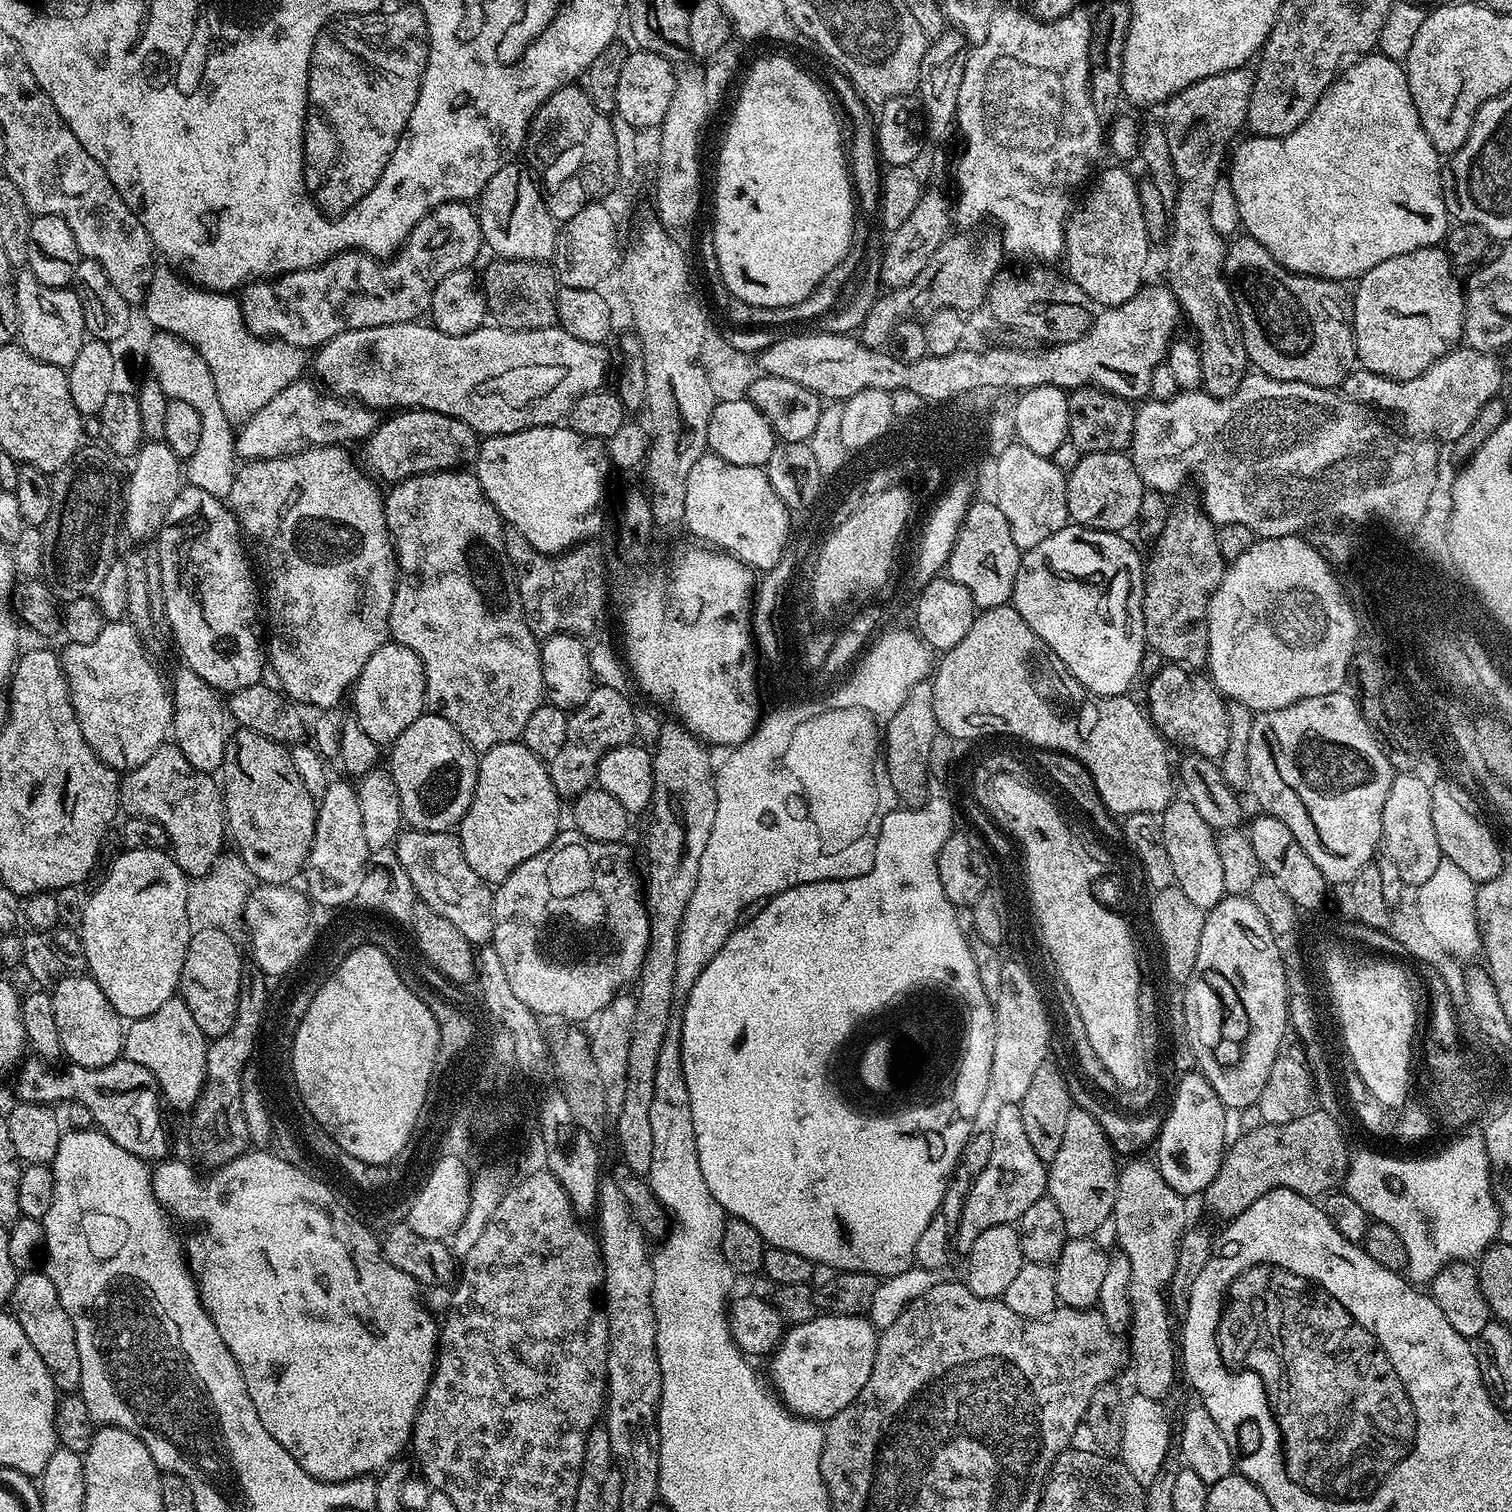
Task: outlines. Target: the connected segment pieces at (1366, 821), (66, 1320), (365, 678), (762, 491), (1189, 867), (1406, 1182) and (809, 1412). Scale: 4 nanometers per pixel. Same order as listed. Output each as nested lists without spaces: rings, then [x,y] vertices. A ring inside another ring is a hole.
[[[1341,690],[1302,698],[1285,708],[1259,713],[1252,721],[1248,743],[1247,787],[1252,788],[1253,798],[1267,815],[1290,826],[1298,846],[1310,854],[1310,862],[1332,886],[1351,885],[1361,870],[1373,863],[1382,844],[1382,806],[1386,806],[1394,775],[1385,745],[1361,714],[1355,695],[1346,693]]]
[[[24,1270],[17,1275],[10,1311],[22,1330],[26,1330],[26,1338],[34,1342],[34,1350],[38,1350],[46,1370],[50,1370],[57,1393],[75,1393],[82,1382],[82,1362],[78,1358],[74,1322],[70,1322],[70,1314],[66,1314],[62,1298],[58,1298],[58,1290],[54,1290],[54,1282],[50,1282],[47,1271]]]
[[[389,642],[384,644],[374,654],[370,654],[370,662],[362,666],[362,674],[350,692],[350,701],[354,711],[354,719],[366,735],[374,738],[374,742],[381,746],[391,746],[414,722],[414,718],[423,716],[426,711],[426,674],[424,663],[414,650],[406,646]]]
[[[705,454],[694,462],[690,469],[690,478],[686,478],[686,506],[684,507],[683,523],[697,536],[697,541],[708,546],[715,546],[719,551],[736,557],[755,570],[759,565],[772,564],[784,541],[785,529],[789,529],[789,508],[782,498],[774,494],[774,486],[770,486],[768,476],[763,467],[734,466],[715,454]]]
[[[1186,798],[1173,799],[1164,809],[1160,829],[1166,842],[1166,854],[1170,854],[1174,865],[1175,887],[1180,888],[1194,906],[1205,910],[1218,906],[1226,895],[1226,882],[1222,879],[1222,861],[1218,858],[1217,833]]]
[[[1470,1134],[1461,1135],[1461,1140],[1456,1140],[1453,1144],[1446,1145],[1437,1156],[1424,1156],[1421,1160],[1399,1160],[1396,1156],[1383,1156],[1380,1152],[1353,1151],[1348,1162],[1348,1173],[1344,1175],[1342,1190],[1347,1196],[1354,1198],[1354,1202],[1358,1202],[1358,1206],[1362,1206],[1368,1211],[1369,1217],[1375,1223],[1394,1226],[1394,1230],[1398,1230],[1398,1235],[1402,1238],[1402,1242],[1406,1242],[1406,1254],[1408,1255],[1407,1279],[1417,1286],[1431,1285],[1432,1280],[1435,1279],[1447,1264],[1475,1261],[1491,1244],[1497,1243],[1500,1234],[1500,1206],[1494,1202],[1492,1168],[1488,1164],[1488,1155],[1486,1154],[1483,1135],[1466,1135]]]
[[[817,1314],[810,1322],[791,1325],[770,1357],[771,1387],[793,1414],[826,1422],[862,1394],[870,1370],[874,1370],[877,1339],[878,1329],[867,1315]]]

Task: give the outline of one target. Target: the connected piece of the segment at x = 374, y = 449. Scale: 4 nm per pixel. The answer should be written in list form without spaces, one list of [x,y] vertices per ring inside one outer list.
[[[425,408],[400,410],[389,420],[381,419],[375,432],[363,441],[362,464],[381,481],[399,482],[424,472],[446,472],[475,461],[478,434],[466,422]]]

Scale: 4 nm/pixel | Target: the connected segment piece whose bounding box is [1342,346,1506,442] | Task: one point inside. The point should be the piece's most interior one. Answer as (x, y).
(1444, 399)

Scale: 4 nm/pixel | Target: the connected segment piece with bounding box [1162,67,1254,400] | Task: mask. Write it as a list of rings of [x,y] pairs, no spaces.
[[[1247,67],[1214,74],[1210,78],[1202,78],[1180,91],[1184,96],[1182,118],[1176,120],[1176,116],[1172,112],[1171,106],[1174,106],[1174,97],[1171,96],[1162,108],[1162,123],[1166,142],[1170,142],[1170,158],[1174,162],[1174,170],[1178,174],[1180,183],[1176,191],[1176,199],[1170,208],[1170,235],[1166,240],[1166,249],[1168,248],[1168,280],[1166,279],[1166,284],[1175,294],[1181,313],[1186,320],[1192,323],[1192,328],[1196,331],[1195,339],[1198,341],[1202,358],[1203,391],[1209,392],[1210,395],[1216,396],[1220,400],[1234,394],[1234,390],[1238,390],[1238,386],[1245,376],[1249,375],[1250,365],[1244,339],[1240,333],[1240,323],[1236,320],[1236,307],[1228,289],[1228,280],[1224,277],[1226,240],[1214,230],[1214,226],[1210,226],[1210,194],[1214,194],[1214,182],[1222,179],[1226,153],[1233,143],[1232,135],[1239,128],[1243,129],[1247,125],[1253,79],[1253,73]]]

